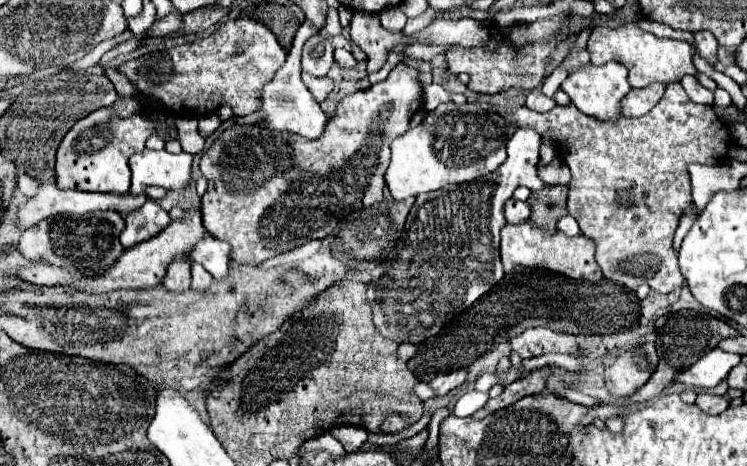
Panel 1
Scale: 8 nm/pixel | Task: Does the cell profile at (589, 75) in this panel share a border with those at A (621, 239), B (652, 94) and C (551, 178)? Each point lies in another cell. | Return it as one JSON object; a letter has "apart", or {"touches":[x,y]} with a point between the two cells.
{"A":{"touches":[592,115]},"B":{"touches":[621,102]},"C":"apart"}

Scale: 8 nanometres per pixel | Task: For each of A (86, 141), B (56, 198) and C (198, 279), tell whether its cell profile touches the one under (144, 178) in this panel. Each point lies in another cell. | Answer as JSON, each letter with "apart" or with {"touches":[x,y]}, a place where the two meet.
{"A":{"touches":[130,169]},"B":{"touches":[136,194]},"C":"apart"}

